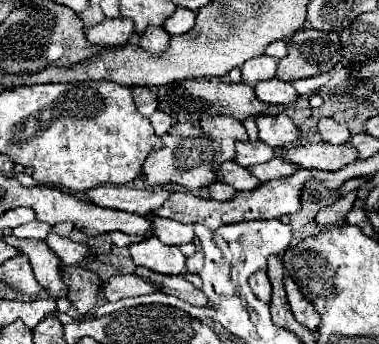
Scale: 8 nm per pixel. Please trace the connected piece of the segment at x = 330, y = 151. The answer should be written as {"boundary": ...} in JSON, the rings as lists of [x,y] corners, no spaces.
{"boundary":[[[326,142],[290,148],[282,154],[286,160],[310,170],[340,170],[358,158],[354,146],[332,146]]]}

